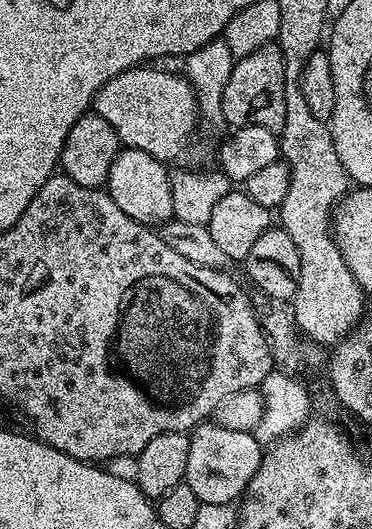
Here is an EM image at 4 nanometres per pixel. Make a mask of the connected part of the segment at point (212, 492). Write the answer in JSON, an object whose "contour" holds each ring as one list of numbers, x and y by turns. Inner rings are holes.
{"contour":[[203,421,191,430,190,439,185,484,194,491,201,504,226,505,239,500,257,473,264,454,259,438,253,433,225,428,215,421]]}

